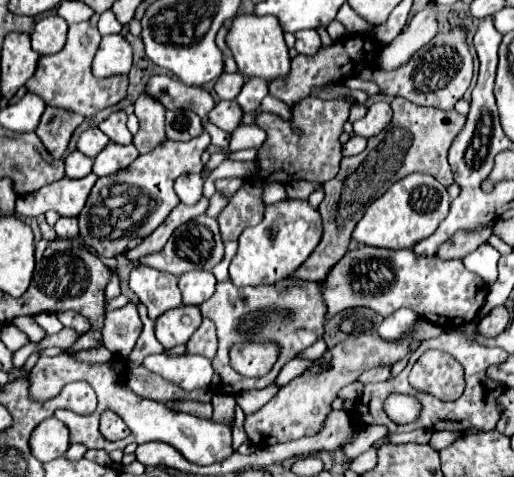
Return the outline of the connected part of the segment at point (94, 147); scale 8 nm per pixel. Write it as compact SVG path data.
M92 127L92 129L86 129L86 131L80 135L80 139L78 139L78 149L80 149L84 155L94 157L94 155L100 153L100 149L106 147L108 141L110 141L110 139L108 139L98 127Z

